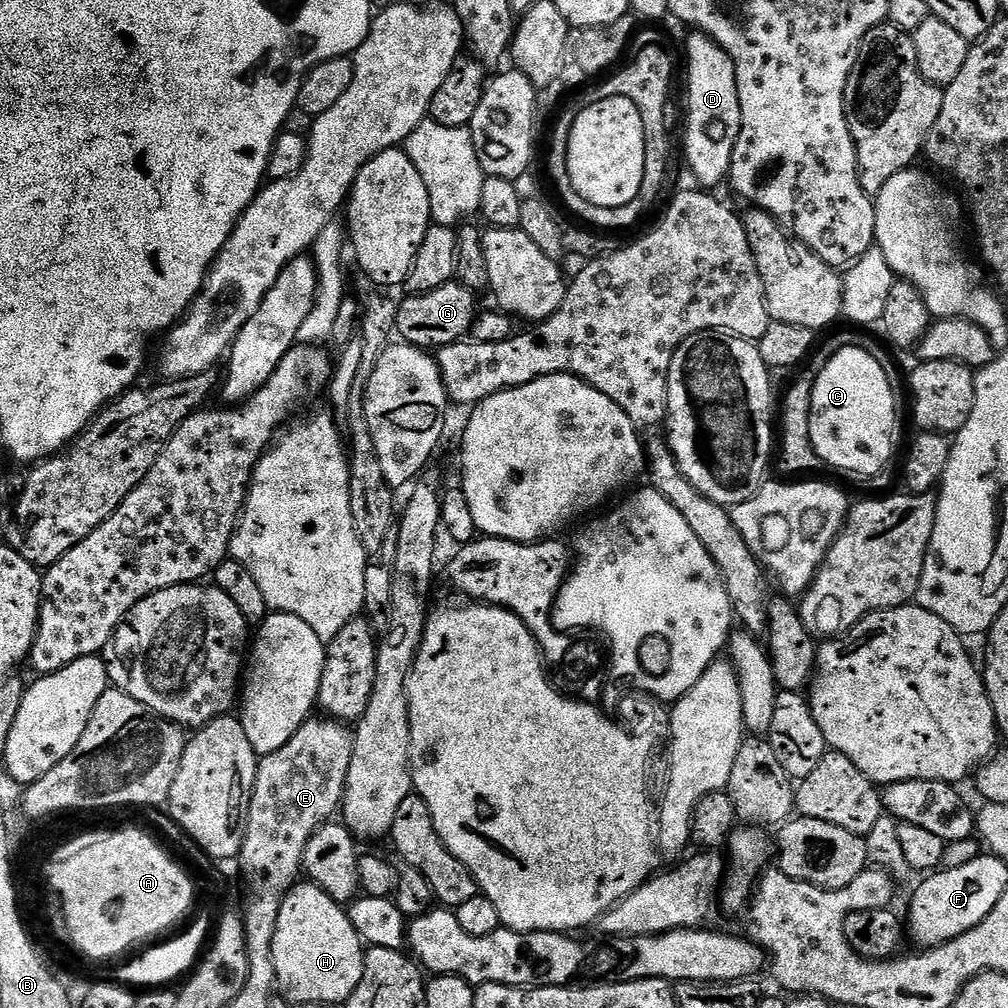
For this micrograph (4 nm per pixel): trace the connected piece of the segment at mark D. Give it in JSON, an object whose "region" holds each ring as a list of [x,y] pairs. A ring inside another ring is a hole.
{"region":[[[695,35],[688,40],[688,129],[684,132],[684,152],[700,183],[697,185],[712,190],[715,184],[723,180],[725,183],[732,171],[732,151],[740,133],[740,103],[734,62],[711,36]]]}

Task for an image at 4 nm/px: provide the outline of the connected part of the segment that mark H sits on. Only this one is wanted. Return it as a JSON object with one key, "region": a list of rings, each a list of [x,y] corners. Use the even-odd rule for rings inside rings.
{"region":[[[311,882],[297,883],[296,887],[291,888],[282,902],[282,910],[278,910],[278,926],[274,930],[274,942],[272,943],[272,957],[274,958],[274,970],[276,971],[276,987],[279,995],[284,995],[292,1004],[336,1004],[343,1005],[345,1000],[354,994],[358,982],[362,982],[362,970],[364,969],[364,954],[366,945],[360,936],[354,930],[350,922],[345,905],[336,904],[330,894],[326,894],[318,885]]]}

